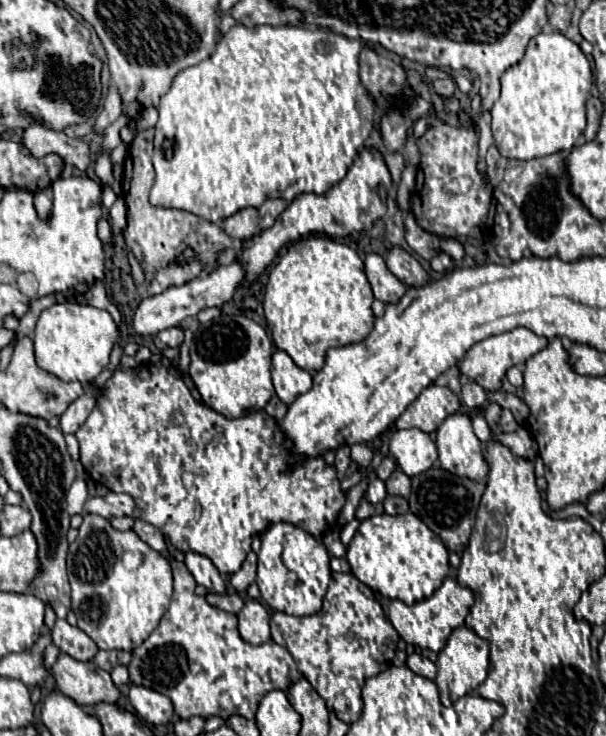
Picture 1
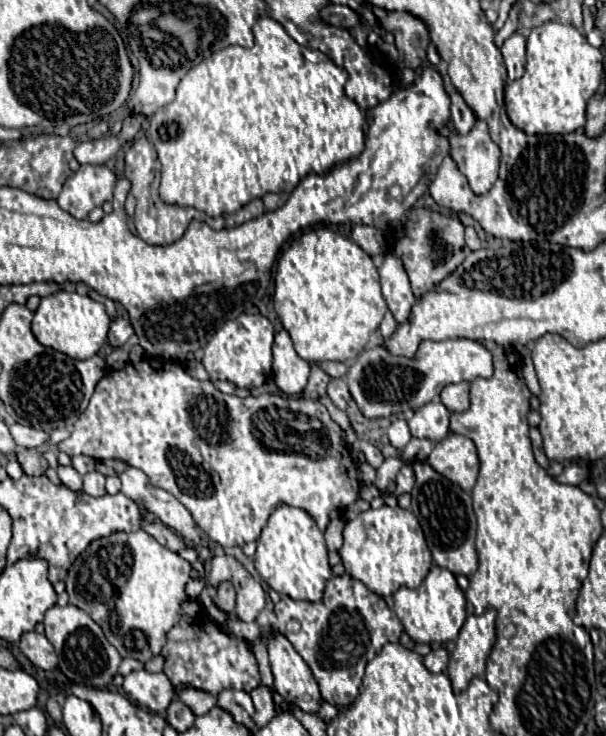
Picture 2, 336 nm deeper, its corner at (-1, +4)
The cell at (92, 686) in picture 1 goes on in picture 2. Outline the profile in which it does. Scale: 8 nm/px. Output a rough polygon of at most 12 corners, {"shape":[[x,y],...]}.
{"shape":[[36,631],[18,649],[44,671],[58,665],[52,643]]}

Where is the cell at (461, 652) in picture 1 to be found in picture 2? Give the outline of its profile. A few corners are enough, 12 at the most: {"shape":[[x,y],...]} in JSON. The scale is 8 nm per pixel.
{"shape":[[496,611],[469,615],[450,653],[454,693],[484,673],[496,643]]}

